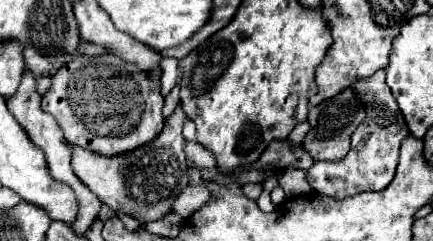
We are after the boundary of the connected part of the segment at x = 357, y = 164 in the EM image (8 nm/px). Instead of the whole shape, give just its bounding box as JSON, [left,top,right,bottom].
[308,69,410,199]

